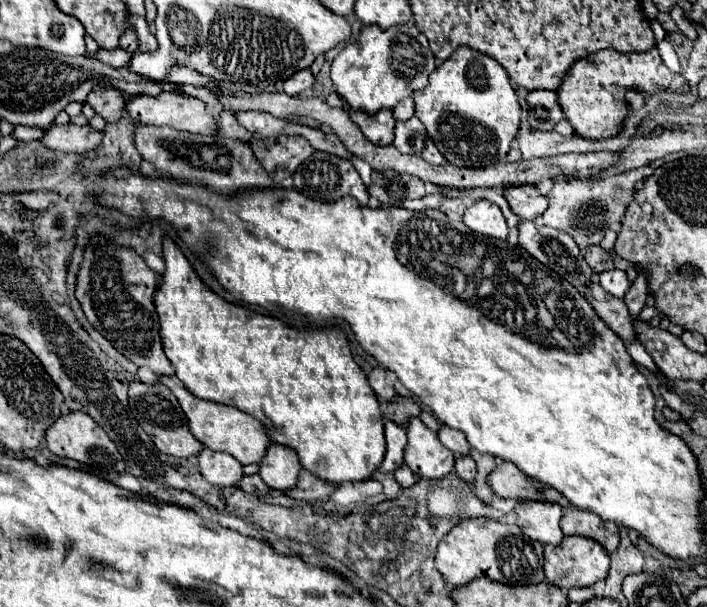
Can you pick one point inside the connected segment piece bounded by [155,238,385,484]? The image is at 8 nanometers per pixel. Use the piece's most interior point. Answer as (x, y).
(221, 352)

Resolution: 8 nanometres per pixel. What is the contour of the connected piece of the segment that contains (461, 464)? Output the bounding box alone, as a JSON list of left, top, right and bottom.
[455,456,475,484]

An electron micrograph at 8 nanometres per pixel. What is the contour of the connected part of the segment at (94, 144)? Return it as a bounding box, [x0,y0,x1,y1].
[41,124,103,154]

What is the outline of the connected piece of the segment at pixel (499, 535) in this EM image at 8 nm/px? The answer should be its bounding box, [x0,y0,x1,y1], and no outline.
[437,518,545,588]

